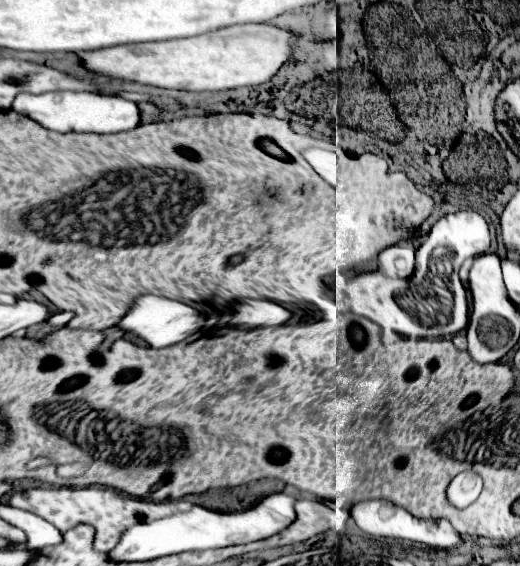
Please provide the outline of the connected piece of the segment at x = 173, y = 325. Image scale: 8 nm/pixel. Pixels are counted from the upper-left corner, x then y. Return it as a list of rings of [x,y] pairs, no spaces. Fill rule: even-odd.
[[[146,294],[146,296],[136,298],[130,312],[118,322],[118,328],[124,330],[124,332],[136,334],[144,342],[148,342],[152,348],[166,348],[166,346],[172,346],[172,344],[186,340],[188,336],[192,336],[198,330],[214,328],[216,322],[218,322],[218,316],[204,316],[184,302],[170,300],[170,298],[164,298],[164,296]]]

